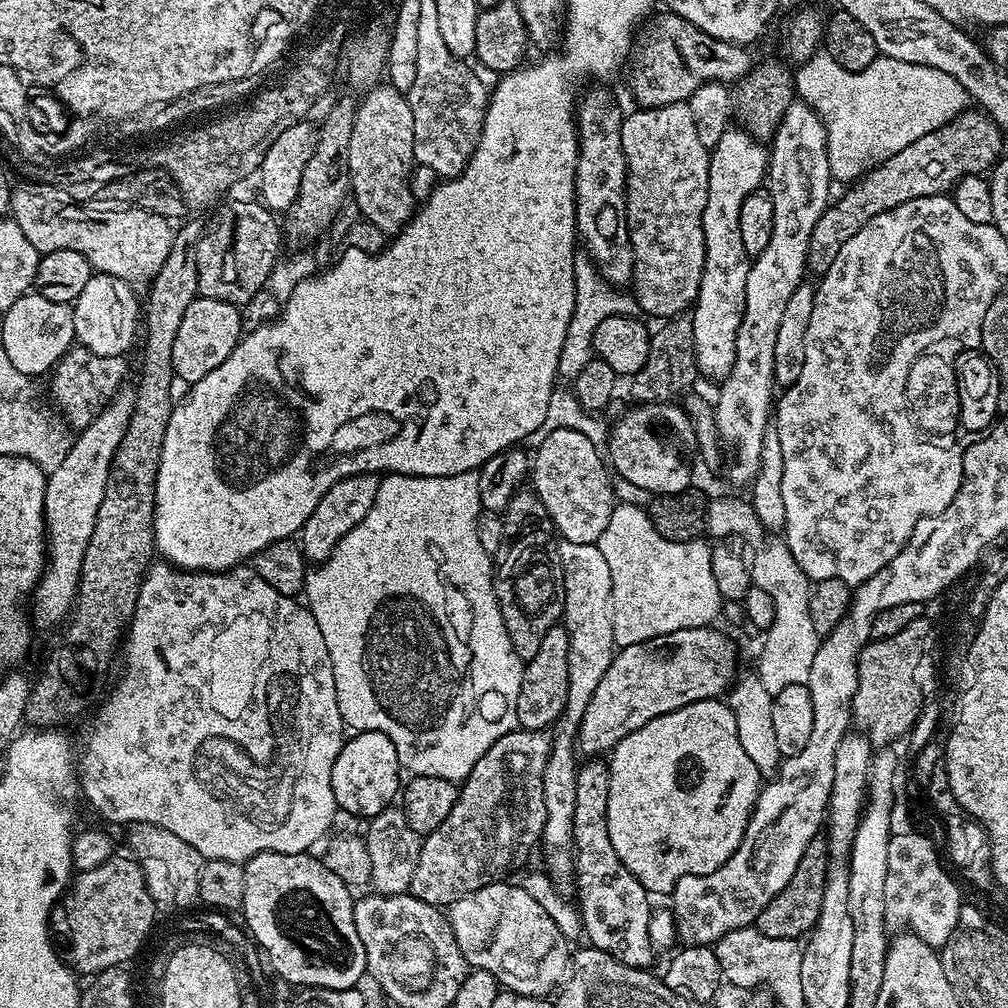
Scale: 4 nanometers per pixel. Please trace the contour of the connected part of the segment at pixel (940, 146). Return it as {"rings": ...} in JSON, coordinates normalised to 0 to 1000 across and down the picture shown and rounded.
{"rings":[[[961,109],[950,117],[938,121],[938,125],[931,125],[931,129],[923,129],[911,141],[899,145],[899,149],[891,149],[874,163],[861,168],[833,195],[826,197],[817,207],[815,216],[808,224],[802,241],[801,265],[815,272],[831,256],[831,248],[851,232],[851,228],[863,216],[875,212],[879,208],[887,208],[887,204],[895,204],[895,200],[903,200],[907,196],[935,194],[943,191],[948,182],[959,175],[971,175],[979,172],[993,158],[996,147],[997,132],[983,115],[972,109]]]}

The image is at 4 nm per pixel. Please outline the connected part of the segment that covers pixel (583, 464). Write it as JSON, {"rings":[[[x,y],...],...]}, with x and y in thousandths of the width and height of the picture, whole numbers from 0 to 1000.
{"rings":[[[551,427],[543,432],[542,437],[530,444],[526,456],[527,483],[542,502],[549,525],[565,538],[592,539],[605,518],[609,503],[606,475],[600,453],[589,444],[581,431],[571,427]]]}

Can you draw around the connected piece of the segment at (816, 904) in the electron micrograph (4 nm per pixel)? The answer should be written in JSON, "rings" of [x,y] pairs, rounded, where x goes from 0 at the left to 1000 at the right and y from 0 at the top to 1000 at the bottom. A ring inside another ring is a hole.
{"rings":[[[813,832],[804,834],[800,839],[800,847],[796,847],[796,855],[792,855],[792,863],[788,863],[788,871],[780,875],[780,879],[759,899],[756,907],[752,907],[749,920],[763,931],[786,932],[793,934],[805,926],[812,915],[815,903],[815,887],[819,879],[821,866],[821,839]]]}

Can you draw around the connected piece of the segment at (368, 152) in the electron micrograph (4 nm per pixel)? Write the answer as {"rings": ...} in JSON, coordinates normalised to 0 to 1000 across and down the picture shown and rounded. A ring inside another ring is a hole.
{"rings":[[[388,83],[364,88],[365,96],[353,104],[351,129],[347,133],[345,182],[362,219],[382,232],[399,229],[409,216],[411,197],[406,180],[411,164],[411,120],[405,96]]]}

